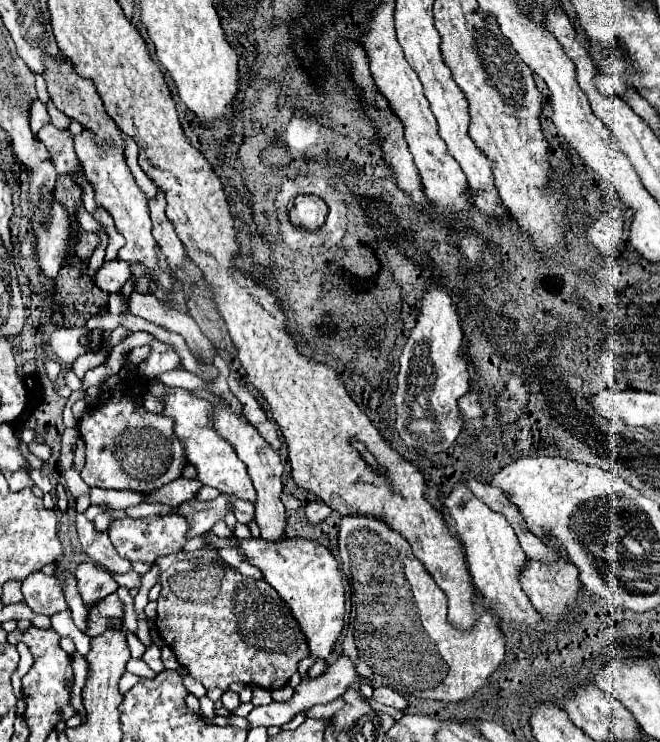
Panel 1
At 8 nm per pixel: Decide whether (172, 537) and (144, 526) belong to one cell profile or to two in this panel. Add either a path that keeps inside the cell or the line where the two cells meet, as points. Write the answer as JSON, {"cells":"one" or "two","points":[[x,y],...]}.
{"cells":"one","points":[[144,542],[136,530]]}

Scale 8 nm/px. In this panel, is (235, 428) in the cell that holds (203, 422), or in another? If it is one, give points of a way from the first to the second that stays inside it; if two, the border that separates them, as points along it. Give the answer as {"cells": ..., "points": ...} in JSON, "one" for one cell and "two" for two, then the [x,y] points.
{"cells":"two","points":[[214,405],[213,421],[215,431],[233,446],[233,449],[237,452],[237,457],[247,466],[247,473],[256,491],[256,501],[254,502]]}

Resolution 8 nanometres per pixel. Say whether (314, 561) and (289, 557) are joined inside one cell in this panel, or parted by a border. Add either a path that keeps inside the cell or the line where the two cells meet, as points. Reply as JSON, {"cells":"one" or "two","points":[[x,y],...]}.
{"cells":"one","points":[[309,557]]}

